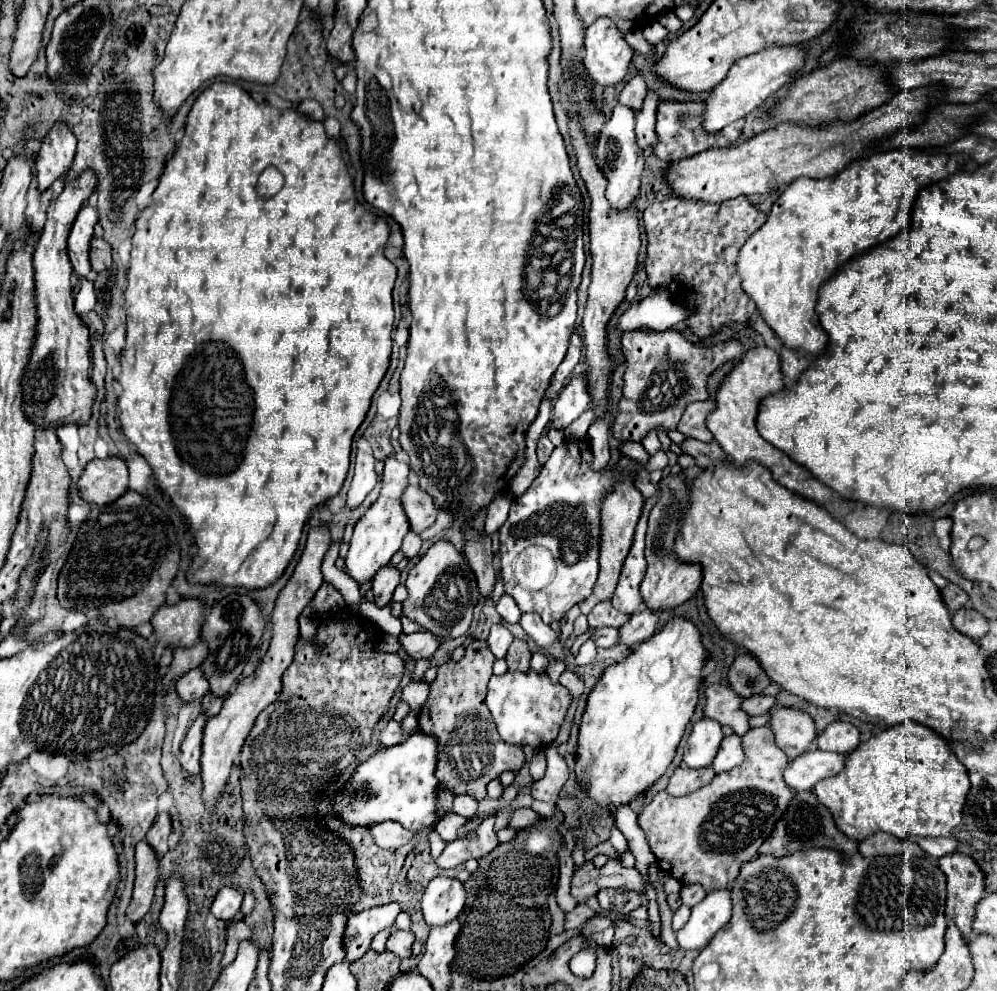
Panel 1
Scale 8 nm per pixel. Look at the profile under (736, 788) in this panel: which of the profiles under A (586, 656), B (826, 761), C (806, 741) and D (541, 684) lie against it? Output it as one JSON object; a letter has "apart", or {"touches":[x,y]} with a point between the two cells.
{"A":"apart","B":{"touches":[782,778]},"C":{"touches":[777,744]},"D":"apart"}

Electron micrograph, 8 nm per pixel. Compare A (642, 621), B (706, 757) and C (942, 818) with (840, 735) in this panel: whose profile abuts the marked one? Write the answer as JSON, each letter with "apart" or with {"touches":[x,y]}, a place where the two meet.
{"A":"apart","B":"apart","C":{"touches":[853,748]}}

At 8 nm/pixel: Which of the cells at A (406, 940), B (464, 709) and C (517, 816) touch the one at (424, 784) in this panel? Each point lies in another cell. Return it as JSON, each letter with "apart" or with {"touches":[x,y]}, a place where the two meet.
{"A":"apart","B":{"touches":[436,755]},"C":"apart"}

